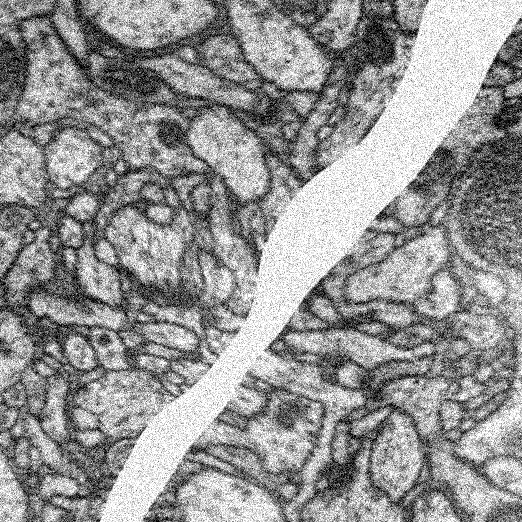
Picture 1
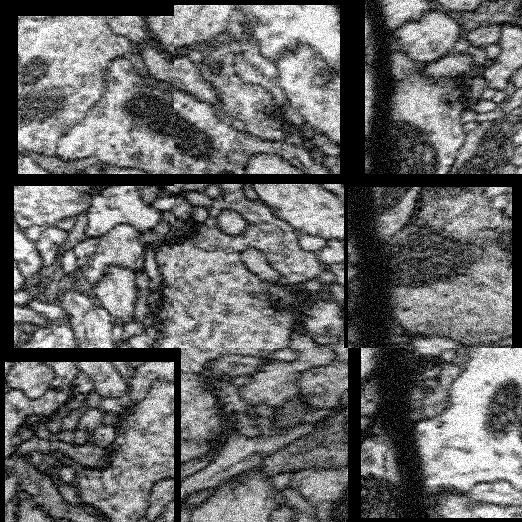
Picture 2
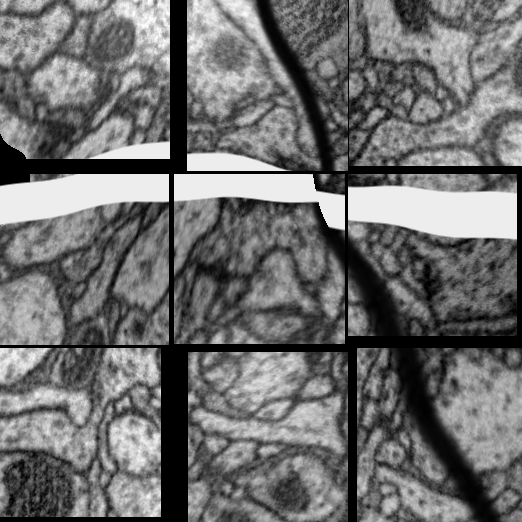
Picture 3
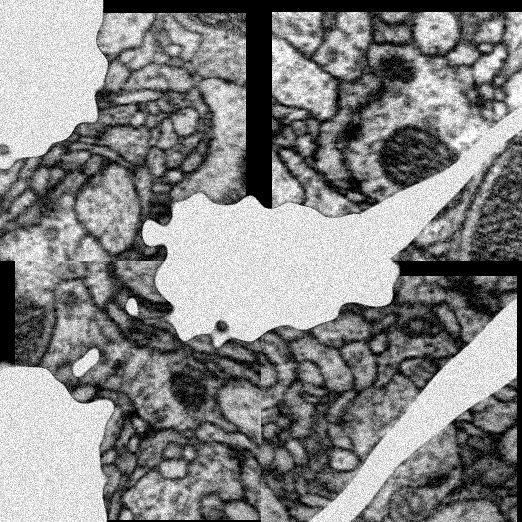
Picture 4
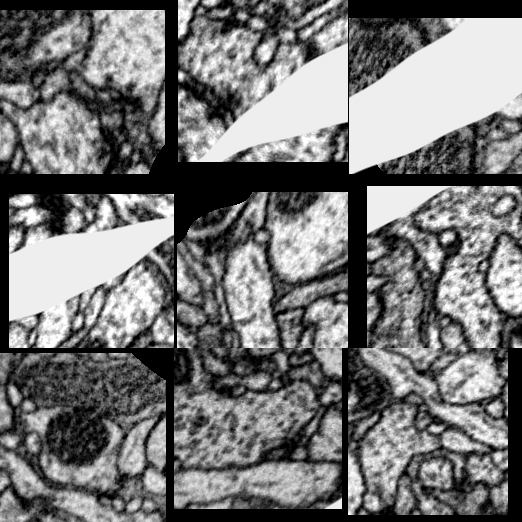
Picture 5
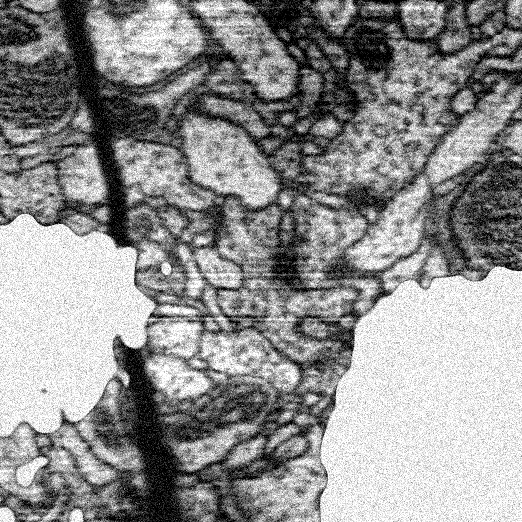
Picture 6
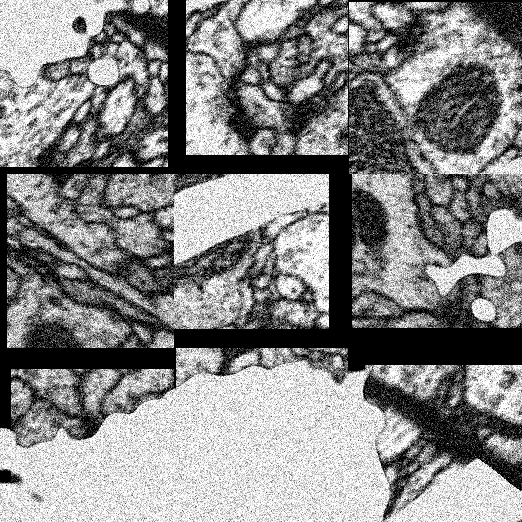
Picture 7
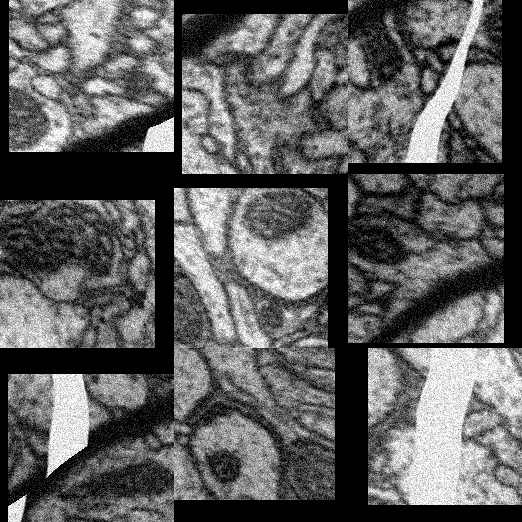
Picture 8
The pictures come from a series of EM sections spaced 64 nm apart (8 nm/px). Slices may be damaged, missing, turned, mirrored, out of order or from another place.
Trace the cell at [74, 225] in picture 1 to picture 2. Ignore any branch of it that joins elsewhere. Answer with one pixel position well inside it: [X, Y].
[118, 291]

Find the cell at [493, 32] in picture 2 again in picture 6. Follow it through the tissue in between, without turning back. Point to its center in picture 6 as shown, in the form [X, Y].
[482, 8]

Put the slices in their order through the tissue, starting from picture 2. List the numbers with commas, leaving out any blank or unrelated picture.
2, 7, 4, 1, 3, 6, 5, 8

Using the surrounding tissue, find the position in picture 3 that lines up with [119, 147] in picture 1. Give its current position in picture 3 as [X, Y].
[134, 385]

